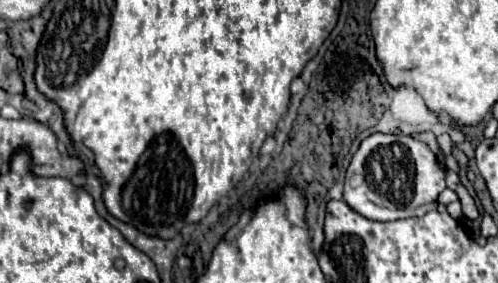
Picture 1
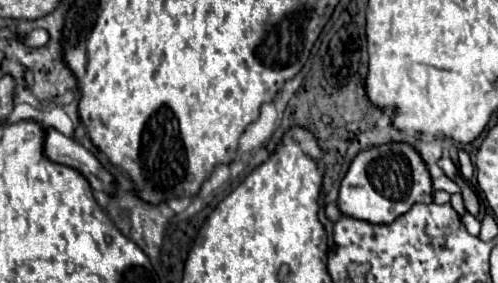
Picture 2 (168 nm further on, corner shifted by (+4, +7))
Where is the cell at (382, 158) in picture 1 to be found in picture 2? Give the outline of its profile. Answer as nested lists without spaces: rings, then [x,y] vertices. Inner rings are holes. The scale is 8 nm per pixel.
[[[389,142],[363,150],[351,162],[343,182],[337,206],[343,216],[365,220],[371,224],[389,224],[409,212],[417,202],[433,200],[431,174],[421,156],[401,142]]]

